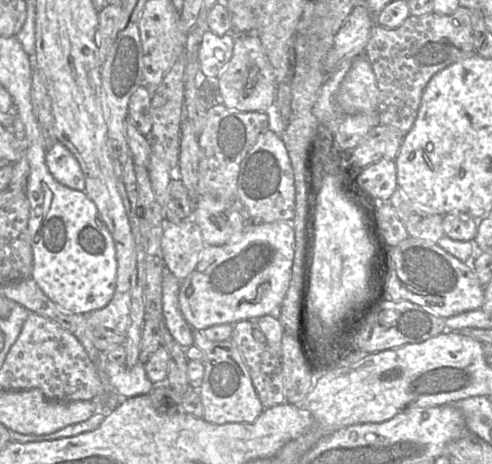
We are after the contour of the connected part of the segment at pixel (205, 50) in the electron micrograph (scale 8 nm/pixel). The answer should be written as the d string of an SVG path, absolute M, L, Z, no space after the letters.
M207 30L202 37L198 51L201 71L209 80L216 80L230 61L234 48L234 39L230 34L218 36Z

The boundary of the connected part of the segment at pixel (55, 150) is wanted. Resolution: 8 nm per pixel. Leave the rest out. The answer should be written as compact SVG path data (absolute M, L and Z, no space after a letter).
M55 143L46 152L46 165L53 177L61 184L85 192L85 177L79 162L62 143Z

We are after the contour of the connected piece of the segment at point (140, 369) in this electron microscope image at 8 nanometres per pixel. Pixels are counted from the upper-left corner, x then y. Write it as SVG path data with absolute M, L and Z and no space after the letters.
M105 353L99 358L99 368L106 373L114 390L121 398L131 398L150 393L154 384L148 379L145 364L138 362L132 368L119 365L106 358Z

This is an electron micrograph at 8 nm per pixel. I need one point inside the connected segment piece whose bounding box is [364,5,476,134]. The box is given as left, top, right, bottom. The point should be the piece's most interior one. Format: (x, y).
(404, 59)

